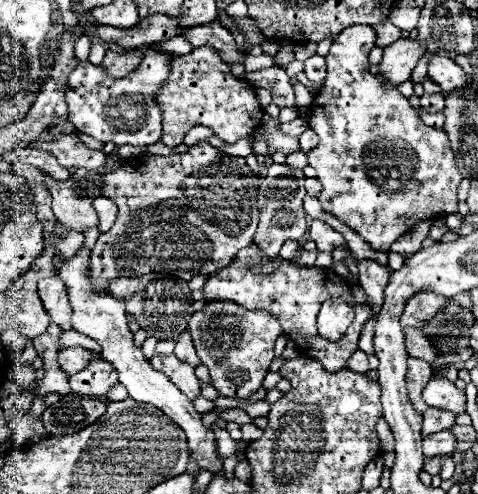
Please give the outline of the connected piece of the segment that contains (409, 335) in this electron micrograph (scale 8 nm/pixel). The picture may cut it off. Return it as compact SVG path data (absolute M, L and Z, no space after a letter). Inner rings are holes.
M406 328L404 332L406 332L408 356L420 358L426 362L434 362L440 356L436 352L436 348L432 348L432 342L428 342L428 336L424 336L424 332L420 328Z

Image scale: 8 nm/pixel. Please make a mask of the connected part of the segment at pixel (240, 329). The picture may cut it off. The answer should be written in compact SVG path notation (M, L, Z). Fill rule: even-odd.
M210 300L202 310L192 314L188 332L220 396L248 398L262 386L268 374L270 362L274 360L274 342L282 334L282 326L276 316L264 310L240 308L230 300Z

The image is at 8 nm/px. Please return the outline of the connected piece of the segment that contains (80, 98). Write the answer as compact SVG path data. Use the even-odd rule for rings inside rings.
M146 50L142 64L130 76L116 80L108 72L90 62L80 62L72 76L68 78L66 104L68 120L78 132L90 134L100 142L114 142L116 146L150 146L162 136L160 130L160 108L156 104L156 94L164 86L170 74L170 54L158 50Z

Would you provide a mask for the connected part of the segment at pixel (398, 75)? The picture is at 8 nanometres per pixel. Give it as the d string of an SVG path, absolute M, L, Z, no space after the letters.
M398 38L394 44L384 48L384 56L378 66L378 76L386 84L400 86L402 82L410 80L410 74L422 54L424 54L424 46L418 40Z

